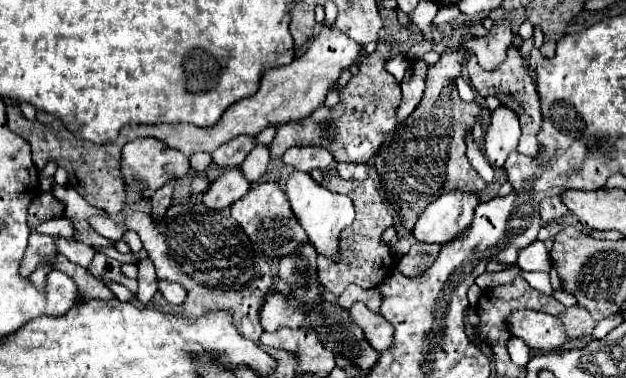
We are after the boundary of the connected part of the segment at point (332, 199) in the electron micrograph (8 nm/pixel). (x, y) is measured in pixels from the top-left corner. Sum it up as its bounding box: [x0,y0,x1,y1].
[284,171,354,263]

